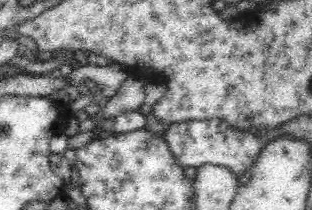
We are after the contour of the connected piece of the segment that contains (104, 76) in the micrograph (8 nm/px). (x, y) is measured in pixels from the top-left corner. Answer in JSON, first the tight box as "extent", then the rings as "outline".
{"extent":[68,63,128,99],"outline":[[[115,63],[113,66],[84,66],[72,72],[68,83],[81,87],[86,79],[90,79],[101,89],[102,94],[107,99],[114,97],[119,87],[128,79],[124,65]]]}

